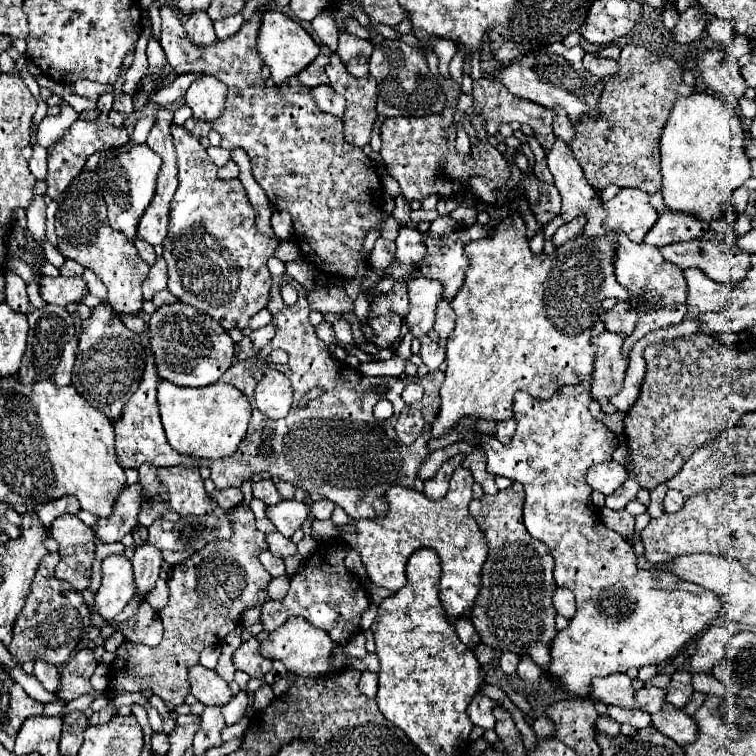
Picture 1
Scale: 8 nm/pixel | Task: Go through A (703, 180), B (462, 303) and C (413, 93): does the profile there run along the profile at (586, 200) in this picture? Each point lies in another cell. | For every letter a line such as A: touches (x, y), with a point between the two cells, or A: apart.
A: apart
B: touches (602, 224)
C: apart

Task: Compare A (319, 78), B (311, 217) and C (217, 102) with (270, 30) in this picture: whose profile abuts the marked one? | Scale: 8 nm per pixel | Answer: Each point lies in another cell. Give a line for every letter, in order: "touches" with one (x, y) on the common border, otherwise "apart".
A: touches (308, 64)
B: touches (256, 41)
C: apart

